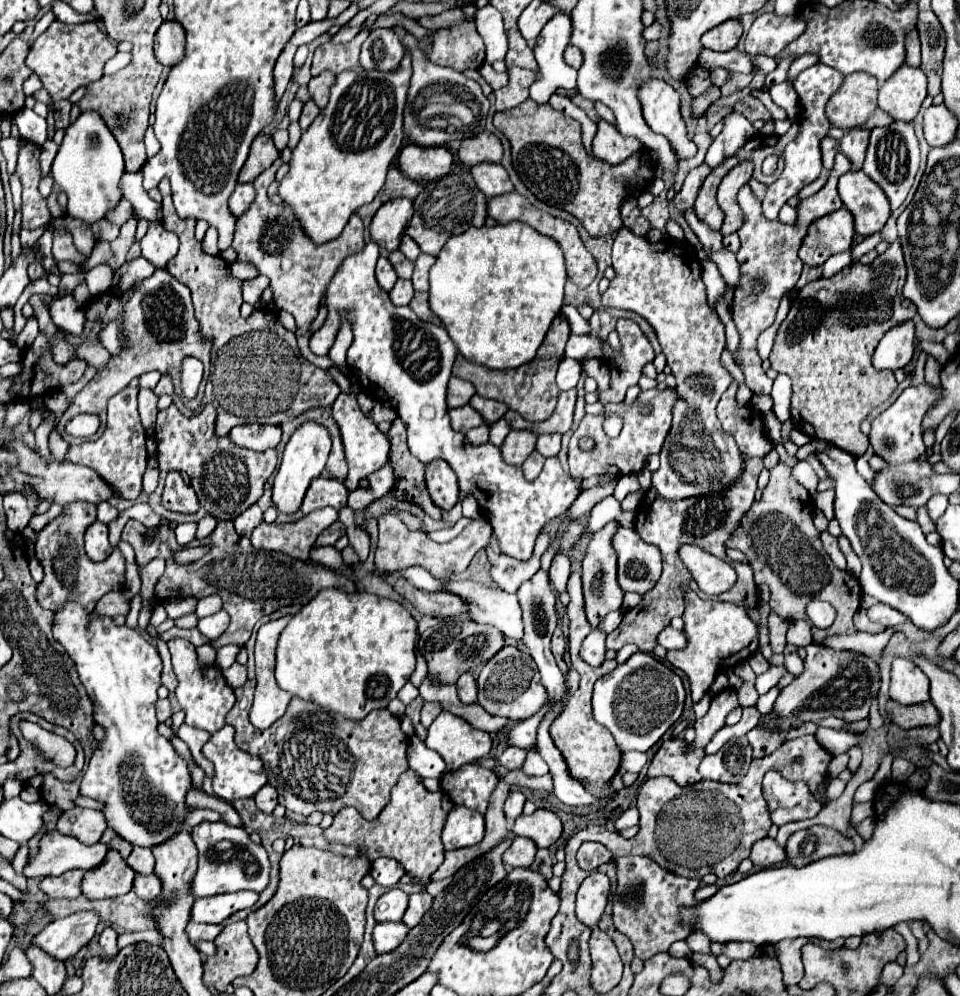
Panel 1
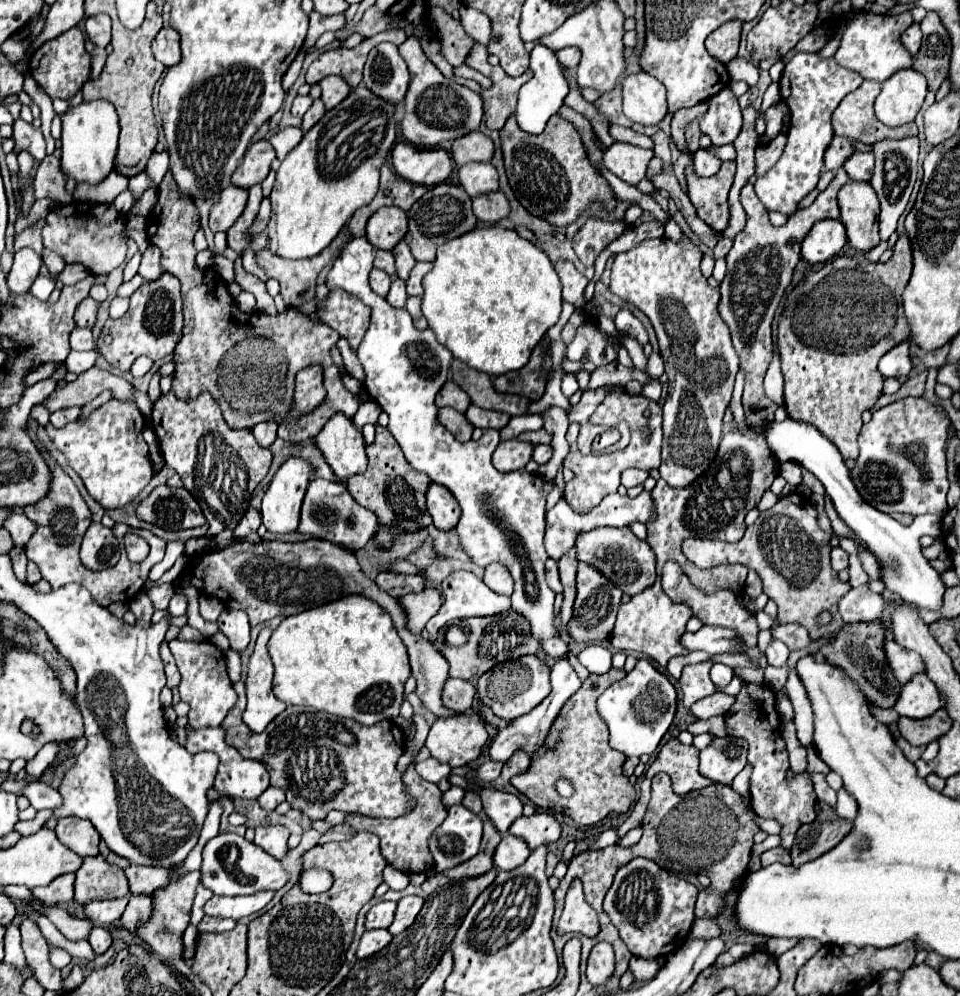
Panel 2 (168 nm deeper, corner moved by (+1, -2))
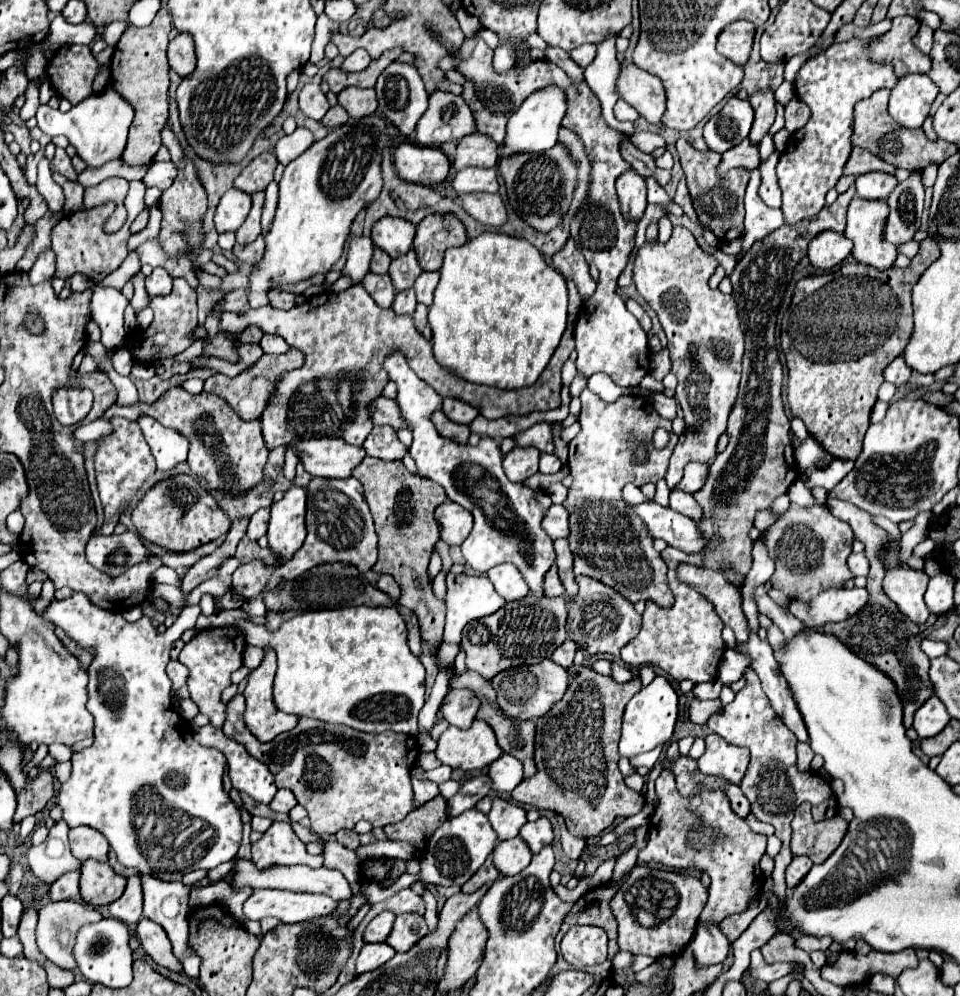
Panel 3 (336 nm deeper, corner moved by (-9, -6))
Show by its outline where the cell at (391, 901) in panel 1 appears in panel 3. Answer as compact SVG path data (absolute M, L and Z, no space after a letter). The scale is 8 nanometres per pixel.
M384 911L378 917L374 917L368 923L368 927L366 927L364 935L362 935L364 943L382 943L390 935L392 925L394 925L394 919L396 919L396 915L390 913L390 911Z

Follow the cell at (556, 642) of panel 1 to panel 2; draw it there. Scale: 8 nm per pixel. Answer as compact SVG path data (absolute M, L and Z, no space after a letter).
M550 639L550 641L544 643L542 649L544 649L546 655L552 657L552 659L560 659L560 657L564 657L566 651L568 651L568 647L566 647L566 643L564 643L562 639Z

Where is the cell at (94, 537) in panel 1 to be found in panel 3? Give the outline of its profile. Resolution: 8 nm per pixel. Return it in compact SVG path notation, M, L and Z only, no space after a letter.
M126 531L122 535L94 535L86 545L88 563L110 577L122 575L126 569L146 557L148 549L132 531Z

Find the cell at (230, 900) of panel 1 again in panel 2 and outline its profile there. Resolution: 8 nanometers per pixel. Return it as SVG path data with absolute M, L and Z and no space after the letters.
M260 891L254 895L240 895L240 897L212 897L210 901L206 901L204 905L204 913L210 917L222 917L222 919L242 919L248 917L256 911L260 911L262 907L266 907L266 903L272 899L272 891Z

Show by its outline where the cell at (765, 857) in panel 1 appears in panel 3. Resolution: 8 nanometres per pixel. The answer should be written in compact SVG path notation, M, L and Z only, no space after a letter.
M794 857L792 863L786 869L786 883L788 883L788 887L796 887L802 881L802 877L806 877L806 871L810 871L812 865L814 863L808 857Z

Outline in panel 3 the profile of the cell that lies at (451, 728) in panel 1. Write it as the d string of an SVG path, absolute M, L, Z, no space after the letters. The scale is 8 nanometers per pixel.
M476 719L466 731L448 727L440 735L438 749L434 753L444 765L450 765L452 769L474 771L496 761L502 755L502 749L498 747L490 725Z

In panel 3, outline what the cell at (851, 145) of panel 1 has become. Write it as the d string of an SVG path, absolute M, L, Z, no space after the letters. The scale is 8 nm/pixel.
M866 173L856 179L858 197L868 201L874 201L874 199L886 201L890 197L890 191L894 191L896 185L898 185L896 177L886 173Z

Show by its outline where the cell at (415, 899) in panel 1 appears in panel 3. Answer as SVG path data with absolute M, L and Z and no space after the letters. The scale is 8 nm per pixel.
M402 913L396 917L392 933L388 935L386 943L394 947L394 951L404 953L404 951L410 951L410 947L414 947L414 943L418 943L418 939L422 939L426 933L428 933L428 927L422 915Z

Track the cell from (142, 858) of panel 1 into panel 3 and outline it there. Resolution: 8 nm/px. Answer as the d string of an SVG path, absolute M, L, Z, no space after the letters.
M142 875L142 889L144 889L144 917L162 925L162 929L166 931L166 935L172 941L174 947L174 955L180 957L182 965L184 965L184 973L192 979L198 979L198 957L186 953L186 943L188 943L188 915L190 915L190 907L188 907L188 899L190 899L190 889L184 883L166 883L160 879L154 879L150 875Z

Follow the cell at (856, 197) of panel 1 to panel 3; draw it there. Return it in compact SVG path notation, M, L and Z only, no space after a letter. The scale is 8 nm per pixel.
M854 197L848 207L848 225L846 225L844 235L848 239L852 239L852 243L854 243L852 255L858 263L870 265L878 271L890 269L896 261L896 255L898 255L898 249L884 239L886 219L888 219L888 203L886 201L866 201L866 199Z

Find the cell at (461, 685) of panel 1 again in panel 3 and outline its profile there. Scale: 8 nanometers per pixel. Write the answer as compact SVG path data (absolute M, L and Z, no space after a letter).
M450 689L442 701L442 717L458 729L468 729L472 725L472 721L476 719L478 705L480 703L472 691Z

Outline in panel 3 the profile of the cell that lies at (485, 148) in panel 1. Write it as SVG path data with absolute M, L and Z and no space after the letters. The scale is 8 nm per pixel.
M482 133L466 135L456 147L454 155L456 171L464 167L494 167L496 163L498 163L498 145Z

